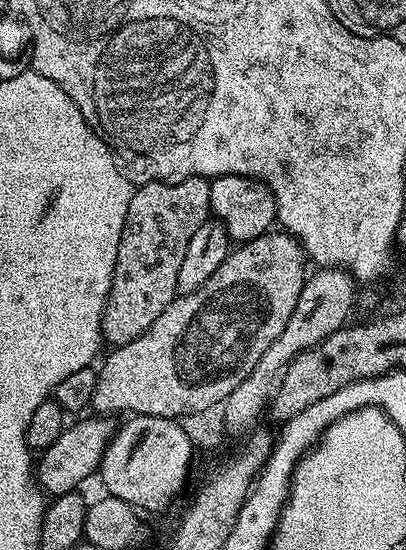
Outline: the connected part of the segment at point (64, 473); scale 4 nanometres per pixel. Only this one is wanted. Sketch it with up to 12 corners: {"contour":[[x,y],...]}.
{"contour":[[69,424],[40,454],[34,477],[49,498],[81,488],[100,468],[114,425]]}

